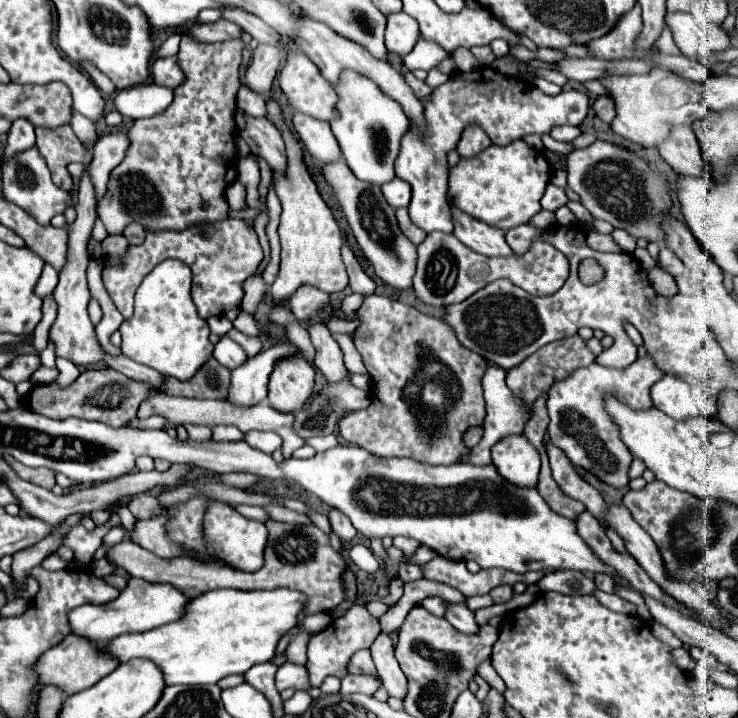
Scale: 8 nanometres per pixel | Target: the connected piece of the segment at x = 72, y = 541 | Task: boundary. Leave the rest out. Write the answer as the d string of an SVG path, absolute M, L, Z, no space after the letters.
M111 512L111 520L109 520L109 524L99 526L99 528L95 528L93 532L85 530L83 526L75 526L75 528L65 536L65 542L63 542L63 544L69 546L69 548L73 548L73 552L75 552L75 560L77 560L77 562L81 562L81 564L89 564L89 562L93 560L95 550L101 546L103 536L109 532L109 528L119 526L119 524L121 524L121 522L119 522L117 512Z

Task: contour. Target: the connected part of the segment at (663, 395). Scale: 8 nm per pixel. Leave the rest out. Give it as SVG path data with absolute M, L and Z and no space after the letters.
M663 376L653 388L651 398L655 408L665 412L675 420L687 420L699 416L699 408L691 396L689 386L673 376Z

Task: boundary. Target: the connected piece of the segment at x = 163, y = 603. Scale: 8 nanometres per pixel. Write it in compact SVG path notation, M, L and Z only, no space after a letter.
M131 578L127 588L119 594L117 600L101 604L101 606L85 604L85 606L73 608L67 616L67 622L69 622L71 634L85 636L87 640L97 640L97 642L105 644L121 634L145 632L155 626L173 622L183 614L185 604L187 604L187 598L171 584L153 584L153 582L145 582L141 578Z

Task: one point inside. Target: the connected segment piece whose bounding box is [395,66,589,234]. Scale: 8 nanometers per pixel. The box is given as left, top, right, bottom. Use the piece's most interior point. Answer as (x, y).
(507, 108)

